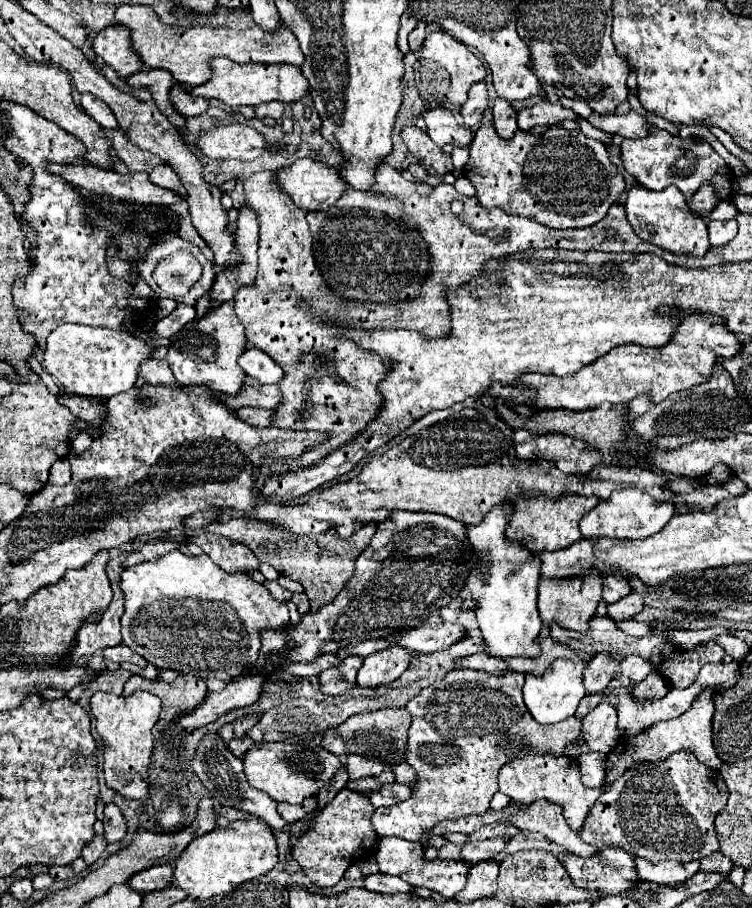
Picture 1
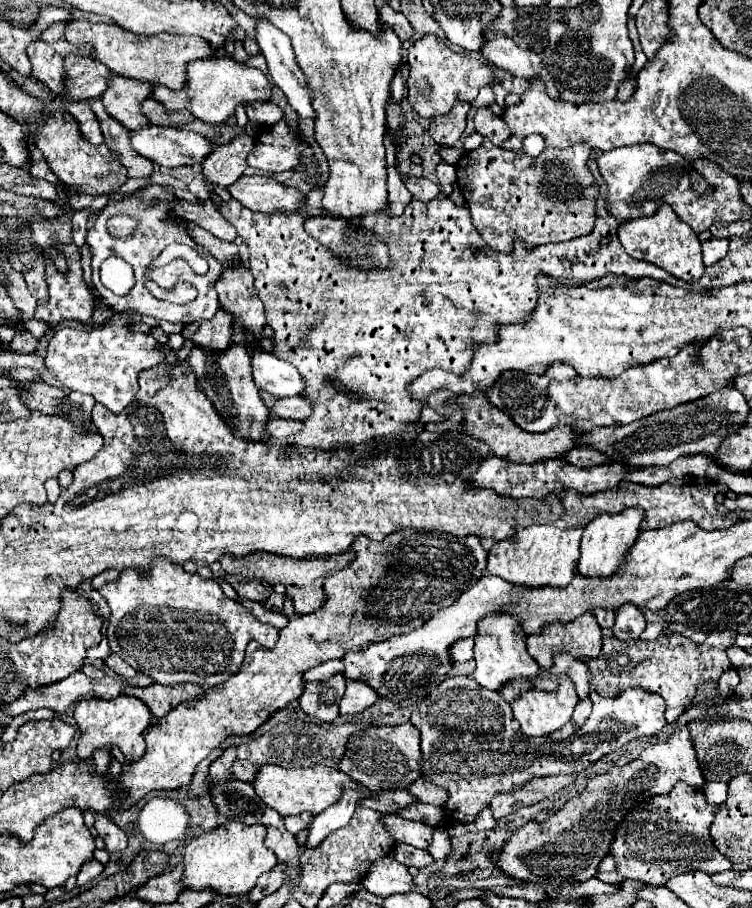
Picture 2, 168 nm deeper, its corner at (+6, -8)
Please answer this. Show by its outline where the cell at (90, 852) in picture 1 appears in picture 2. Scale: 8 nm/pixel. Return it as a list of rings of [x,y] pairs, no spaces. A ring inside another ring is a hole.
[[[97,859],[85,861],[83,867],[81,867],[81,871],[79,871],[79,875],[77,875],[77,885],[85,885],[85,883],[89,883],[91,879],[99,877],[101,871],[103,871],[103,865],[101,865]]]

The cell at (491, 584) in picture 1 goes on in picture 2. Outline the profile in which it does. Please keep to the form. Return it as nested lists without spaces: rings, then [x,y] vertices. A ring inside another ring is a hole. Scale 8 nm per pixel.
[[[491,613],[491,617],[479,621],[479,633],[475,635],[477,669],[473,673],[473,679],[481,687],[497,691],[503,683],[507,683],[513,677],[535,677],[539,673],[539,665],[531,661],[525,641],[527,637],[519,633],[519,621],[515,621],[511,613]]]

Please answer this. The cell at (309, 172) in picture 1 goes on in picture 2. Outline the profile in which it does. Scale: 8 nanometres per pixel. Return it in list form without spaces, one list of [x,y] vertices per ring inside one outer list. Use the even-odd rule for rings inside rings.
[[[263,175],[239,177],[229,193],[247,209],[263,213],[297,213],[305,205],[305,195],[299,189]]]

